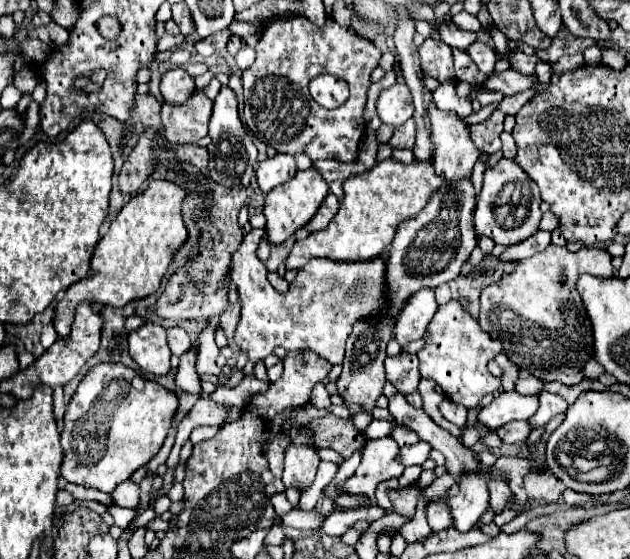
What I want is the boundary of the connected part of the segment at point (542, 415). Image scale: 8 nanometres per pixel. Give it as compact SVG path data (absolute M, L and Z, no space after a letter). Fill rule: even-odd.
M540 393L538 395L540 399L540 405L538 405L538 411L530 417L530 427L532 429L538 429L538 427L546 427L548 421L560 413L564 413L568 409L568 403L560 397L560 395L554 395L554 393Z

